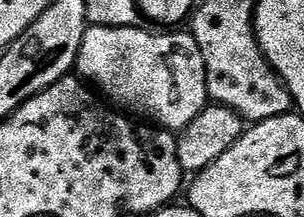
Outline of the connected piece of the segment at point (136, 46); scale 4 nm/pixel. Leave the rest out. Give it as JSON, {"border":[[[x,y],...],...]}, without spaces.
{"border":[[[91,25],[81,39],[77,73],[112,106],[160,129],[182,131],[209,104],[205,59],[201,59],[195,38],[187,31]]]}

